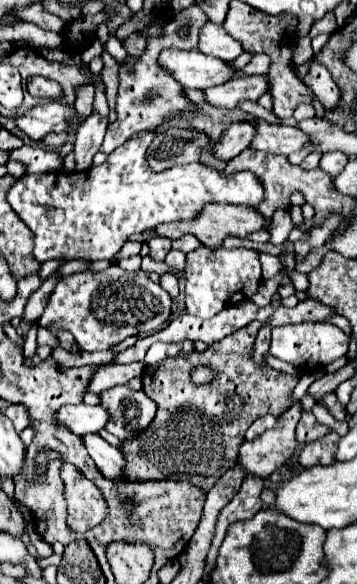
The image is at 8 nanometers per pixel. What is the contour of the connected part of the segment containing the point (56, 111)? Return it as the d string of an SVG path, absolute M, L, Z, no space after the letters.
M50 101L44 105L36 105L16 119L16 125L32 139L40 141L48 133L66 133L76 131L84 123L74 109L74 105L66 105L60 101Z

